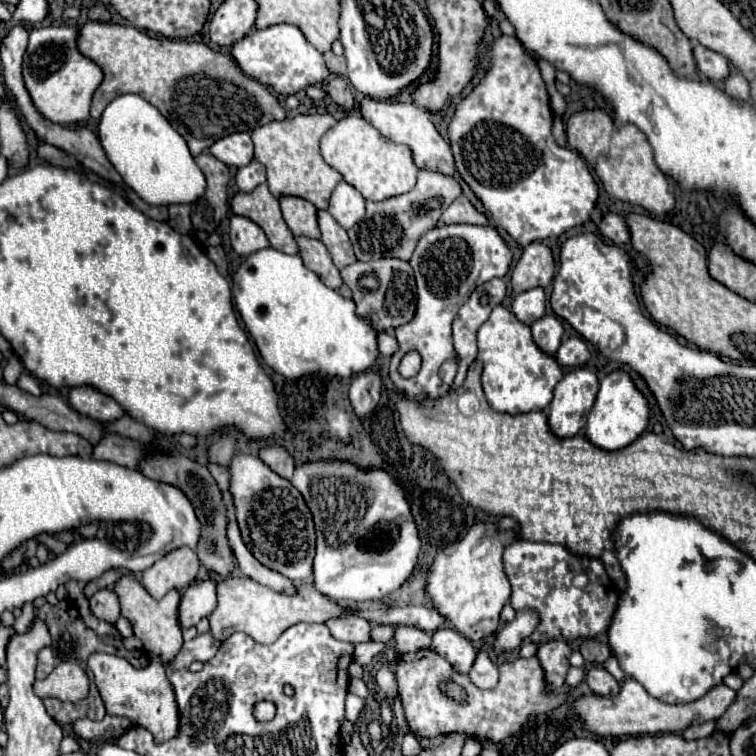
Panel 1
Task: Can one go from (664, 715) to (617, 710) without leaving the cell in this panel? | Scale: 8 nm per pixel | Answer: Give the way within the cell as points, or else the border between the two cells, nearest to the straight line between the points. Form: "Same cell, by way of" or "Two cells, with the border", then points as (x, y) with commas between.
Same cell, by way of (646, 710), (619, 712)

